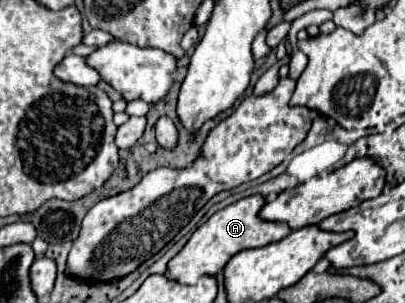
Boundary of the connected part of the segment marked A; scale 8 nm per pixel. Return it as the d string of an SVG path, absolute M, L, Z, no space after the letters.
M251 195L245 199L239 199L231 203L229 207L217 211L211 215L185 243L185 247L169 261L167 267L167 277L179 283L195 285L201 275L217 275L227 261L243 251L243 249L253 249L253 247L263 247L275 241L281 241L291 233L291 227L287 223L277 223L277 221L265 221L259 217L259 211L265 205L263 195Z

